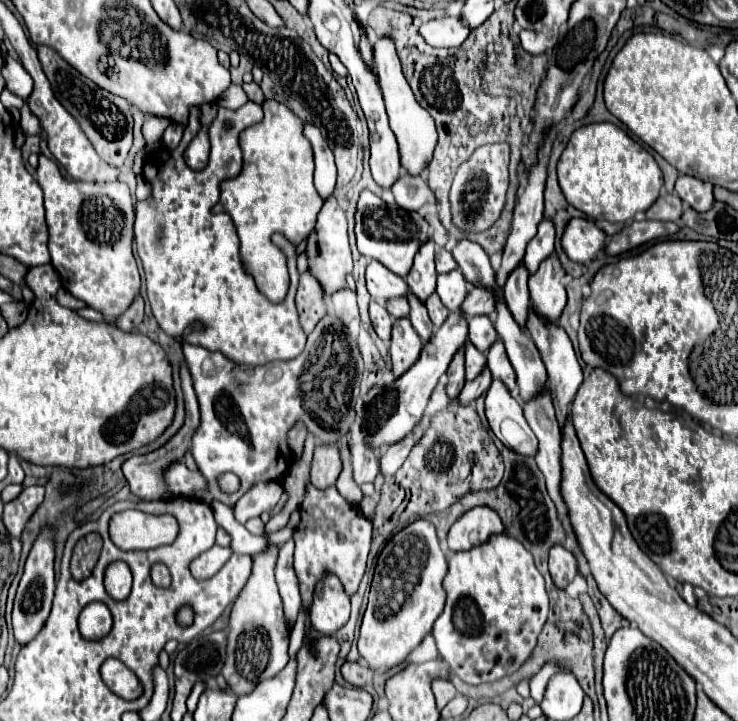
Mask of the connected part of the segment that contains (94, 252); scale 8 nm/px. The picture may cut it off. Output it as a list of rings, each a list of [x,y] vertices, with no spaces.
[[[41,155],[37,181],[45,195],[49,225],[51,265],[61,275],[63,287],[87,307],[103,313],[111,325],[139,295],[139,271],[131,251],[133,199],[125,183],[83,183],[65,179],[55,161]]]

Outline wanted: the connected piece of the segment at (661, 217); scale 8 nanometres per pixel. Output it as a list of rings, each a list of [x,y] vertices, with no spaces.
[[[661,195],[651,209],[645,213],[647,219],[655,219],[655,221],[679,221],[683,213],[683,203],[677,195]]]

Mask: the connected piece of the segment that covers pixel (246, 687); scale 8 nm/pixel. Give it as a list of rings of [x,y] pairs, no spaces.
[[[269,545],[261,553],[253,555],[253,571],[247,579],[245,587],[237,595],[227,627],[227,659],[221,669],[229,689],[237,695],[249,693],[261,679],[269,679],[277,675],[285,661],[289,661],[289,625],[285,625],[285,613],[281,605],[281,595],[275,583],[275,561],[277,561],[277,545]]]

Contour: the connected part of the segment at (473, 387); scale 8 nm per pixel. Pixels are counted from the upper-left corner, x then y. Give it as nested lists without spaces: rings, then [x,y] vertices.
[[[485,367],[483,373],[481,373],[481,377],[475,377],[473,381],[467,381],[465,383],[465,387],[463,387],[463,391],[461,391],[461,395],[459,395],[457,401],[459,403],[469,403],[469,401],[477,399],[479,395],[483,395],[489,389],[489,383],[491,383],[491,373]]]

